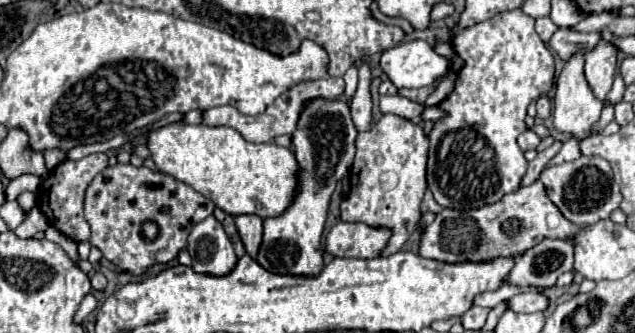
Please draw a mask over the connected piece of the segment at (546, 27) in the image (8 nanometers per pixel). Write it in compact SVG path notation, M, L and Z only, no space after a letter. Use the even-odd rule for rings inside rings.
M543 17L543 19L537 19L537 23L535 23L535 29L537 29L539 37L541 37L545 43L549 43L551 35L557 31L557 25L555 25L555 23L553 23L549 17Z

